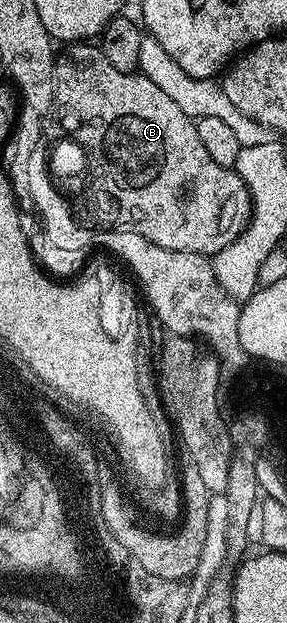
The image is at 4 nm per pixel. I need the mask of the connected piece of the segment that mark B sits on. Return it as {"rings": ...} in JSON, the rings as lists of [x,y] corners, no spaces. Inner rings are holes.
{"rings":[[[71,44],[64,50],[67,51],[64,54],[62,51],[56,57],[53,79],[54,105],[57,106],[63,102],[63,113],[57,116],[57,122],[64,126],[64,131],[68,135],[79,134],[79,142],[87,142],[87,146],[91,146],[91,150],[95,150],[95,154],[91,154],[90,162],[95,162],[95,170],[99,170],[99,174],[103,174],[103,178],[107,178],[107,186],[111,186],[111,190],[115,190],[115,194],[119,194],[119,198],[123,198],[123,206],[127,206],[127,210],[131,210],[131,218],[135,218],[135,222],[139,222],[139,226],[143,226],[143,232],[140,235],[145,236],[161,248],[197,252],[208,256],[214,256],[217,252],[224,250],[230,242],[237,240],[239,235],[246,231],[247,224],[251,221],[251,191],[239,179],[239,175],[235,173],[234,169],[217,164],[213,160],[213,156],[209,156],[209,152],[205,152],[205,144],[201,144],[201,140],[197,136],[197,128],[193,119],[185,112],[181,112],[181,108],[177,108],[177,104],[173,104],[173,100],[169,100],[169,96],[165,96],[165,92],[161,92],[161,88],[157,88],[157,84],[153,84],[153,80],[146,78],[143,73],[113,68],[113,64],[109,64],[109,60],[98,45]]]}

